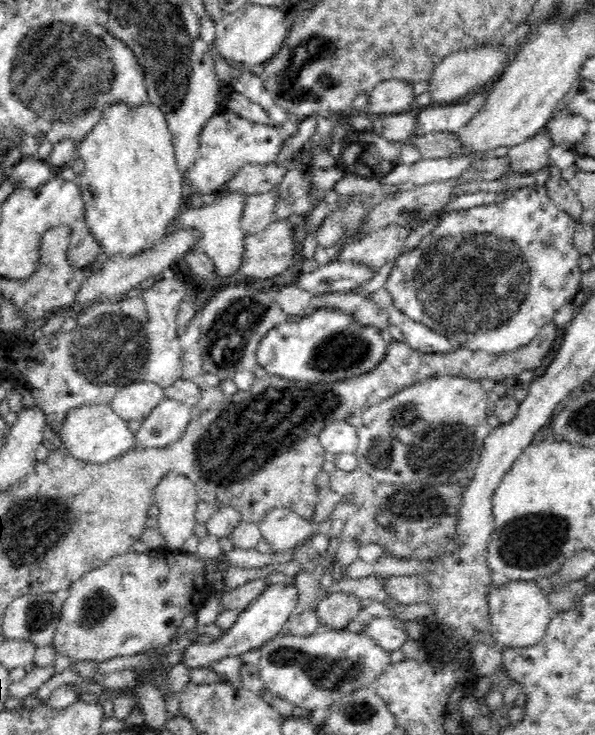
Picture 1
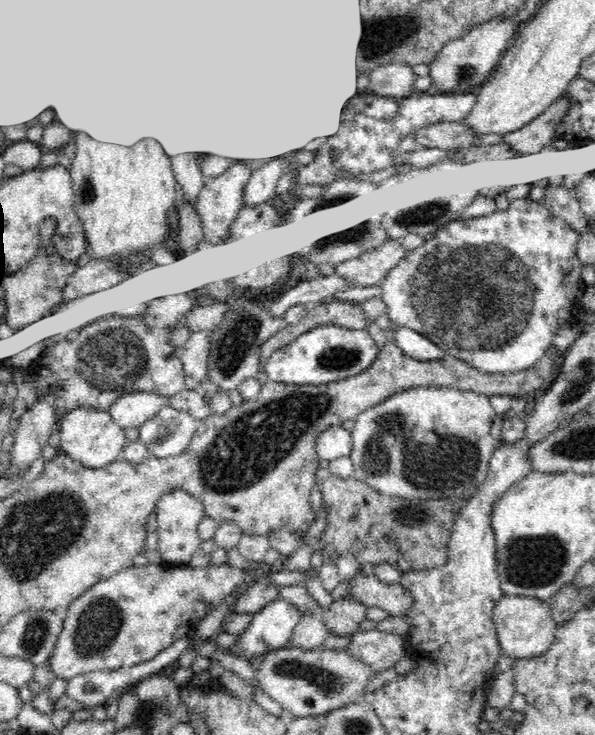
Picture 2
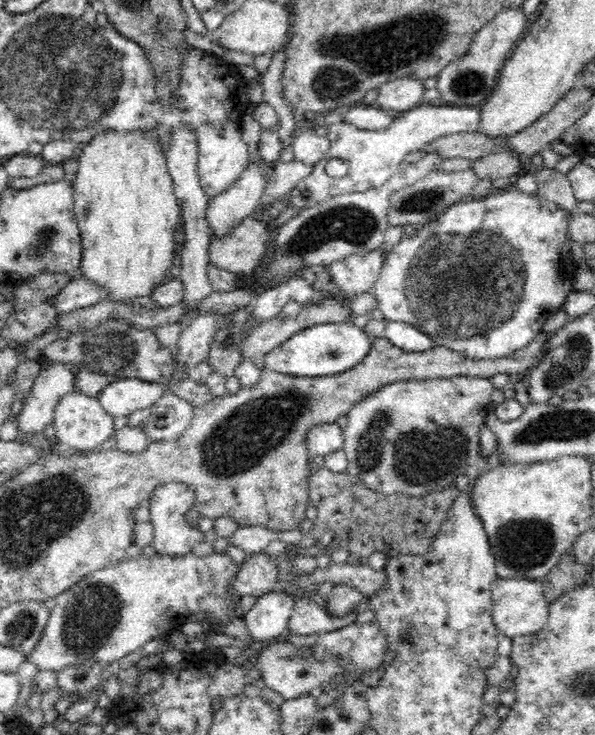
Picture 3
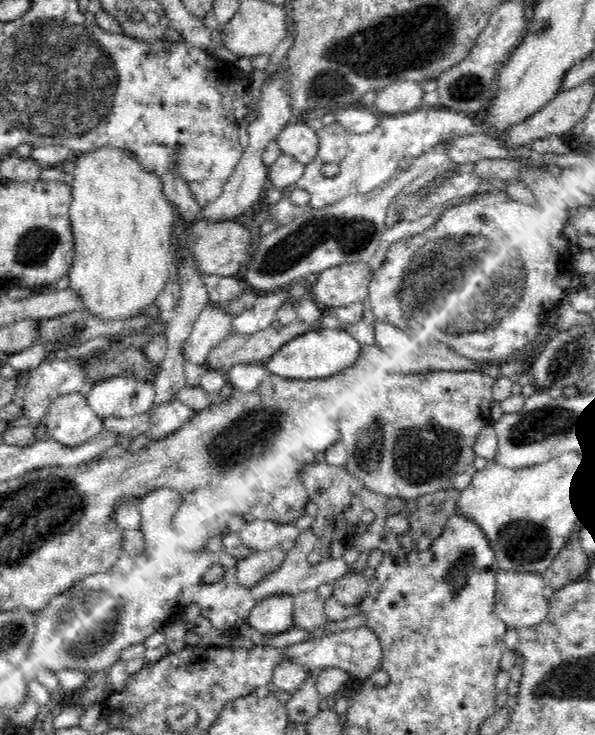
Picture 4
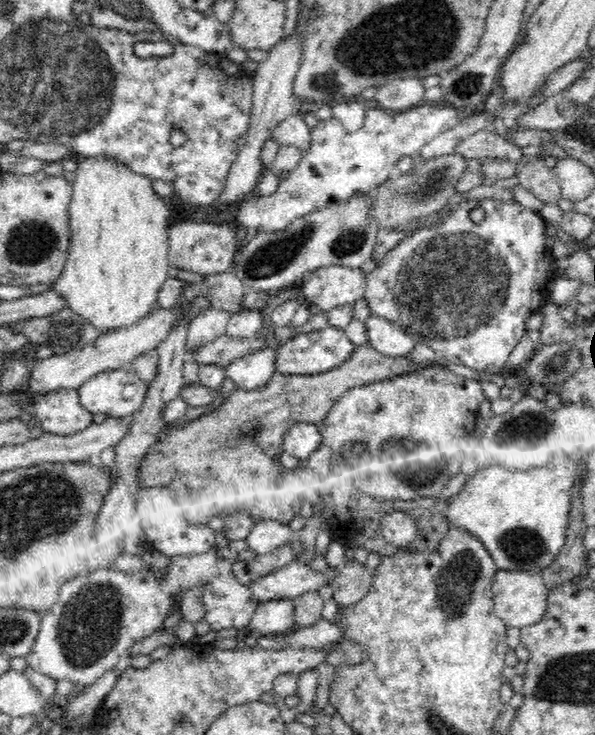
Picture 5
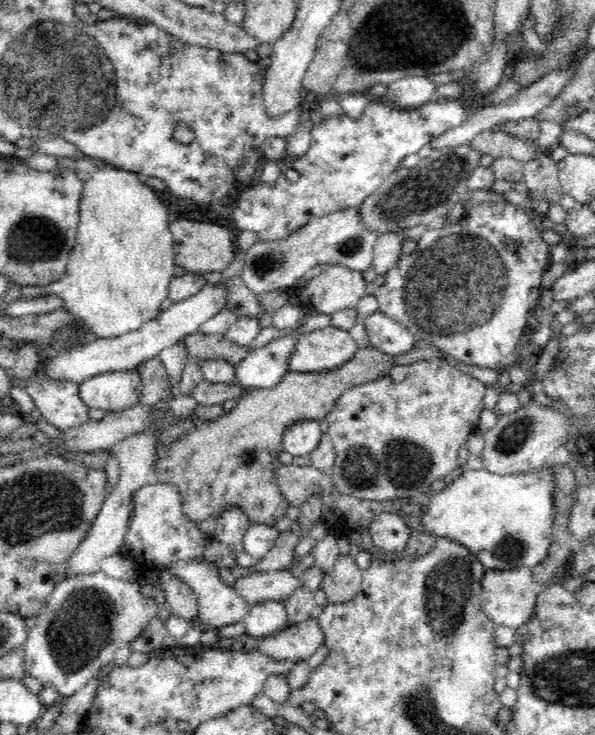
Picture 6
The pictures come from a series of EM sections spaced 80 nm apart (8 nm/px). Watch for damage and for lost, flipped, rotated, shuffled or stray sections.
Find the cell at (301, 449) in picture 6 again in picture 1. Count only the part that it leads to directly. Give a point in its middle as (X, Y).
(340, 437)

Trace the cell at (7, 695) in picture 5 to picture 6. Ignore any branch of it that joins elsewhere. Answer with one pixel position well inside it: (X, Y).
(15, 705)

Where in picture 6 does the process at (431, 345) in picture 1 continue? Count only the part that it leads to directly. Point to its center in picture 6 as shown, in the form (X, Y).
(388, 336)

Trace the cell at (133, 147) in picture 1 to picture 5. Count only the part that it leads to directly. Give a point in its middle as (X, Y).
(118, 259)

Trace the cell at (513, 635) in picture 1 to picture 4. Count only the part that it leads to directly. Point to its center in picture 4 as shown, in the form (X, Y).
(522, 600)

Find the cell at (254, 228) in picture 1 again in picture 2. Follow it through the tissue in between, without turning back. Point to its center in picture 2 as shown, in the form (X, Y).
(262, 187)

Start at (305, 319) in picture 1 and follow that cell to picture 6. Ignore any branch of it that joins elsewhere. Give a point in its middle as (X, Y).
(325, 349)

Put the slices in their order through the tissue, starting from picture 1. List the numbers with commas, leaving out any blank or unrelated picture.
1, 2, 3, 4, 5, 6

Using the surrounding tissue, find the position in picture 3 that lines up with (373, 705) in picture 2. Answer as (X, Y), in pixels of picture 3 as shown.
(368, 690)

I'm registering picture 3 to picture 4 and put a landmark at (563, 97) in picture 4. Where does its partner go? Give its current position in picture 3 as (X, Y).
(567, 93)

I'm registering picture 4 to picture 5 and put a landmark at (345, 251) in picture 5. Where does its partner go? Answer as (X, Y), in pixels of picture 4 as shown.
(348, 253)

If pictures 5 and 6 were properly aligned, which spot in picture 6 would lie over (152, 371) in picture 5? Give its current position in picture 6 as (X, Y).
(159, 369)

